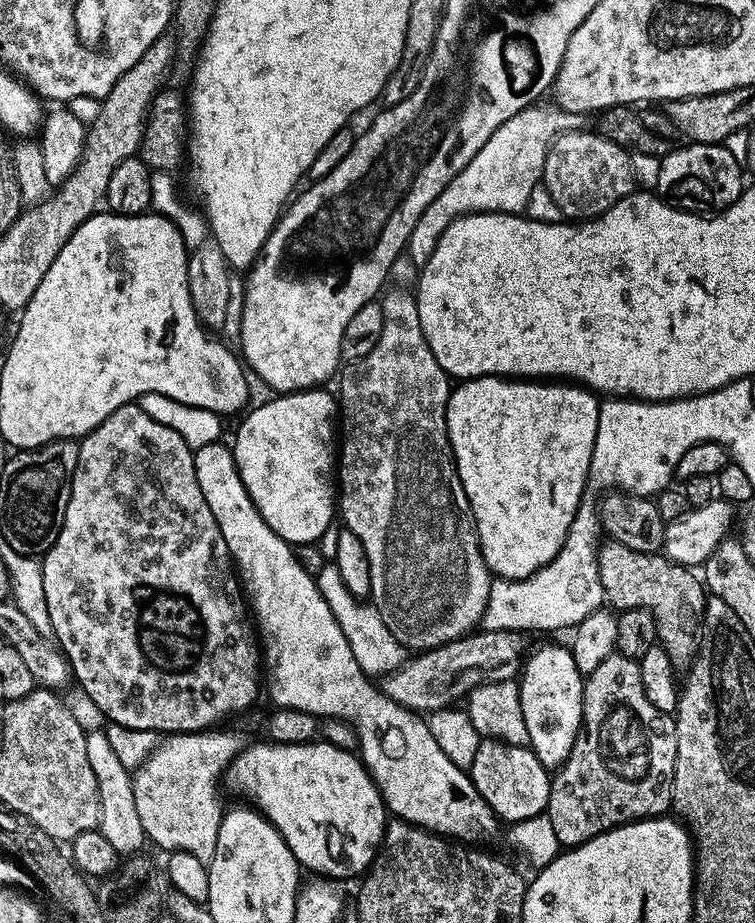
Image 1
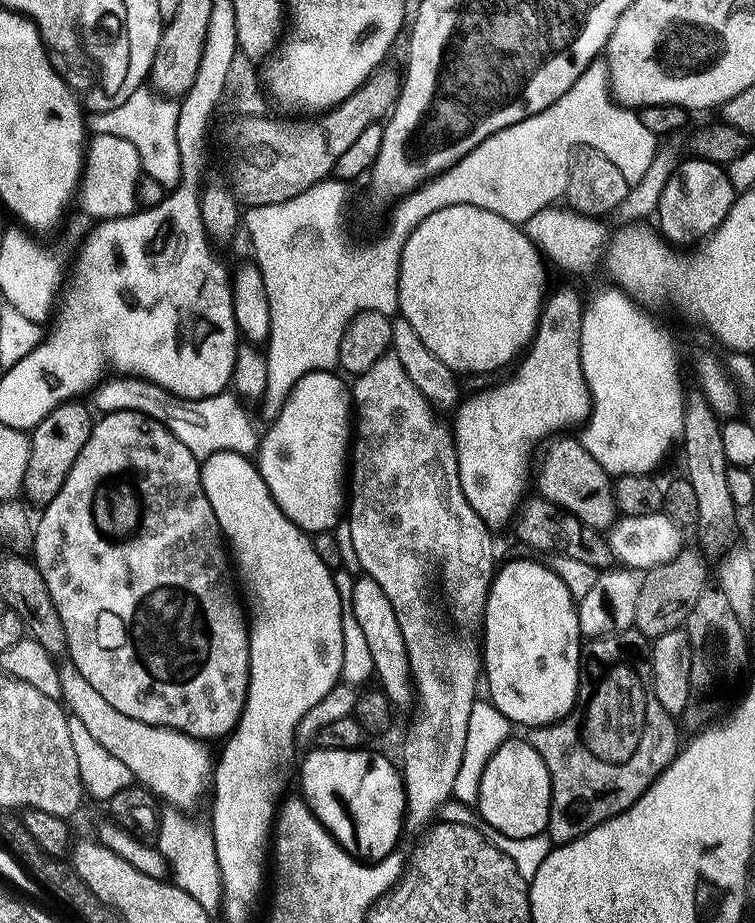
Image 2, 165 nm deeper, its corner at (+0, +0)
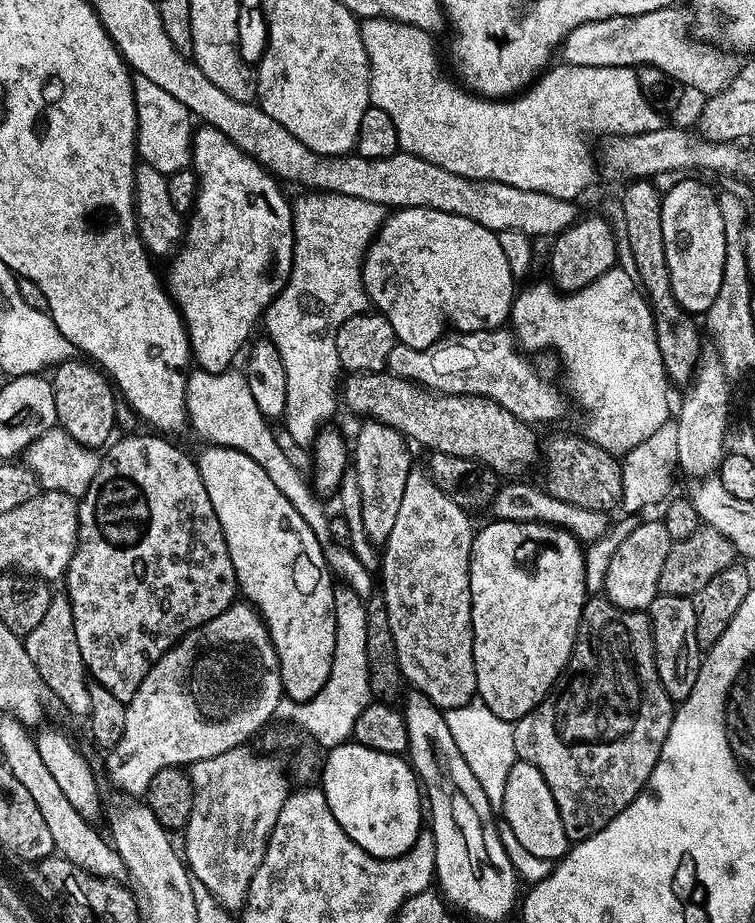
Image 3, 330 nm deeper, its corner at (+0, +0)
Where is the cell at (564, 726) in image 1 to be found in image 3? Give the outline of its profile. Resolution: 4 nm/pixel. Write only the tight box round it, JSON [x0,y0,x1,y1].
[469,519,586,722]

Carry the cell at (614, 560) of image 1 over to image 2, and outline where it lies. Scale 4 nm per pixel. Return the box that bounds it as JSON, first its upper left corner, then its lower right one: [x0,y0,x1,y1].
[514,494,614,570]

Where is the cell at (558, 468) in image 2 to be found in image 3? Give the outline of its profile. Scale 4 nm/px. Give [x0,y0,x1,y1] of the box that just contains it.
[342,372,542,478]

